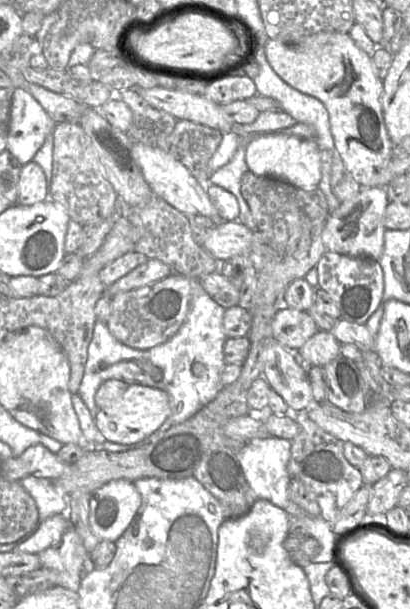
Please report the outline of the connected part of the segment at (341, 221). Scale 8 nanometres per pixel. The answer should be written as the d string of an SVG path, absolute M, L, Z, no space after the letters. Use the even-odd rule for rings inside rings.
M385 187L362 188L353 198L341 202L340 206L331 212L325 222L322 233L323 243L327 250L356 257L368 257L378 260L384 250L384 213L389 200Z

